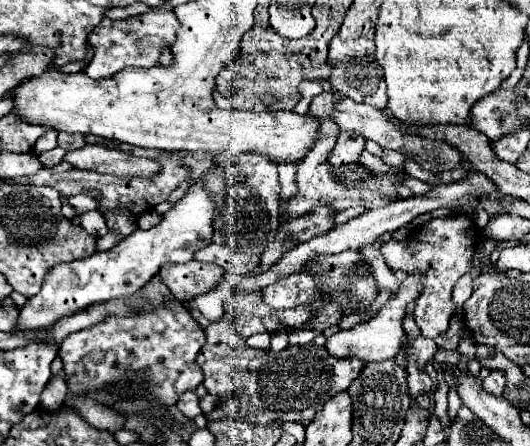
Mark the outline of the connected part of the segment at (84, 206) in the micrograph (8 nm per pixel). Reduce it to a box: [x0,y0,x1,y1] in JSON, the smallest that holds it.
[68,193,98,217]

